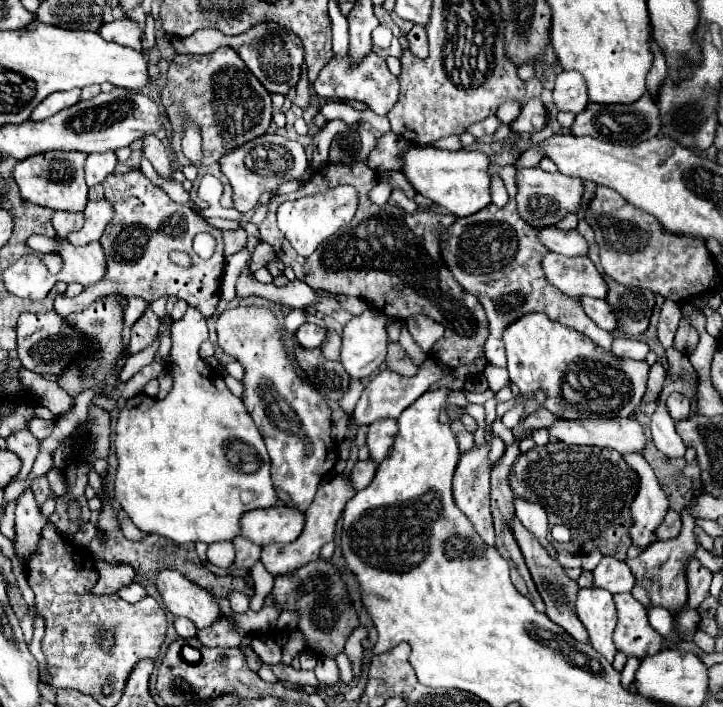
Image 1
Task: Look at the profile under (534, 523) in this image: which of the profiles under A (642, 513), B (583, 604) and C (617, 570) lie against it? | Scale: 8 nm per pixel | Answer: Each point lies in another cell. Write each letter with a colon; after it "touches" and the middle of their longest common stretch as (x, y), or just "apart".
A: apart
B: apart
C: apart

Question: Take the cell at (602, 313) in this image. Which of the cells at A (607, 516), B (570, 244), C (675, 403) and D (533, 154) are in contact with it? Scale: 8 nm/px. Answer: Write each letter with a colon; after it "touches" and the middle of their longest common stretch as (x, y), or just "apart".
A: apart
B: apart
C: apart
D: apart

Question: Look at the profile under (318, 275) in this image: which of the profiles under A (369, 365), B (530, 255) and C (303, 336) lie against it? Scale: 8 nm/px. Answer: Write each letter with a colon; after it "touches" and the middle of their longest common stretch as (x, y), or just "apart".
A: touches (378, 310)
B: touches (462, 286)
C: apart

